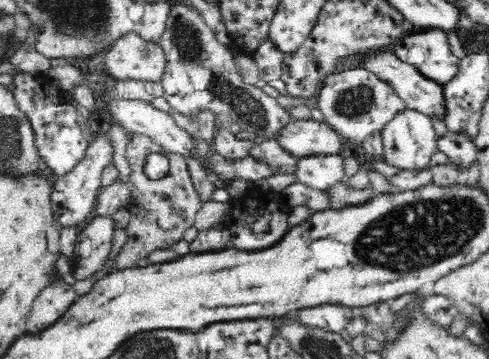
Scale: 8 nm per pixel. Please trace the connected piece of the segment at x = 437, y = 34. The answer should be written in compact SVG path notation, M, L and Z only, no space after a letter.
M442 29L408 32L395 43L395 54L416 66L424 76L445 84L457 72L458 57L452 52L448 33Z

